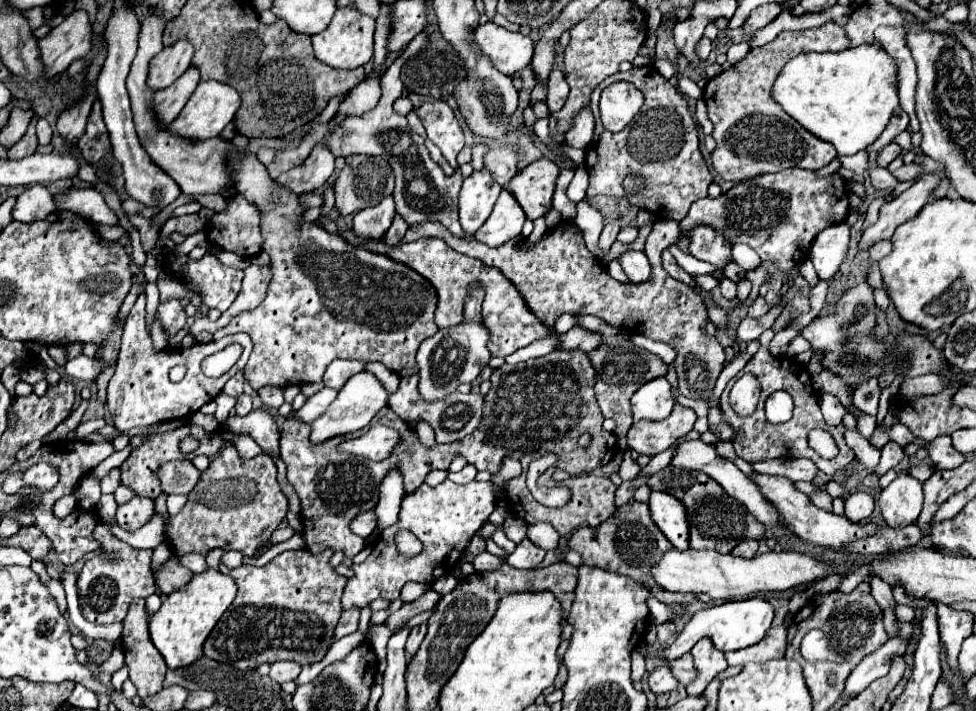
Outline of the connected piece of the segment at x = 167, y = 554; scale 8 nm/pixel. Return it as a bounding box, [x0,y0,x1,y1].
[151,541,171,569]

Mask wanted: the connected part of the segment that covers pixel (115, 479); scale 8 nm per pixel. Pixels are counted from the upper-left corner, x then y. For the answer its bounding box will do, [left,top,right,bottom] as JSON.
[101,469,119,493]

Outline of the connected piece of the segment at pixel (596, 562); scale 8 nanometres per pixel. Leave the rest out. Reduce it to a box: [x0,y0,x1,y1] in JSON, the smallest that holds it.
[569,503,695,603]

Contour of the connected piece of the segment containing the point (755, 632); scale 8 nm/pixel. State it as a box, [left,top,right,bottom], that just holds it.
[653,597,773,665]

